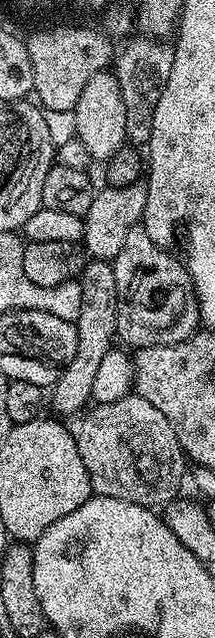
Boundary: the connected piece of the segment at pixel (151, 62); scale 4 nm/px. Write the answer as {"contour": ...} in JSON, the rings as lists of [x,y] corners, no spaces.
{"contour":[[[138,36],[135,42],[130,42],[123,50],[119,49],[117,51],[116,66],[118,62],[118,67],[116,67],[116,73],[124,100],[126,137],[131,143],[145,143],[149,139],[156,104],[160,104],[164,84],[168,84],[168,80],[172,76],[173,59],[174,47],[169,41],[145,36]]]}

